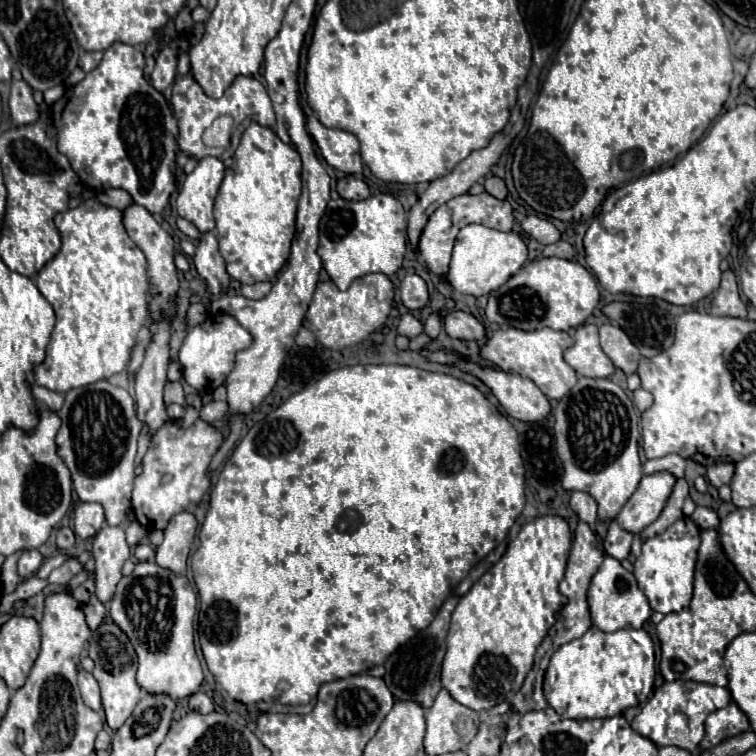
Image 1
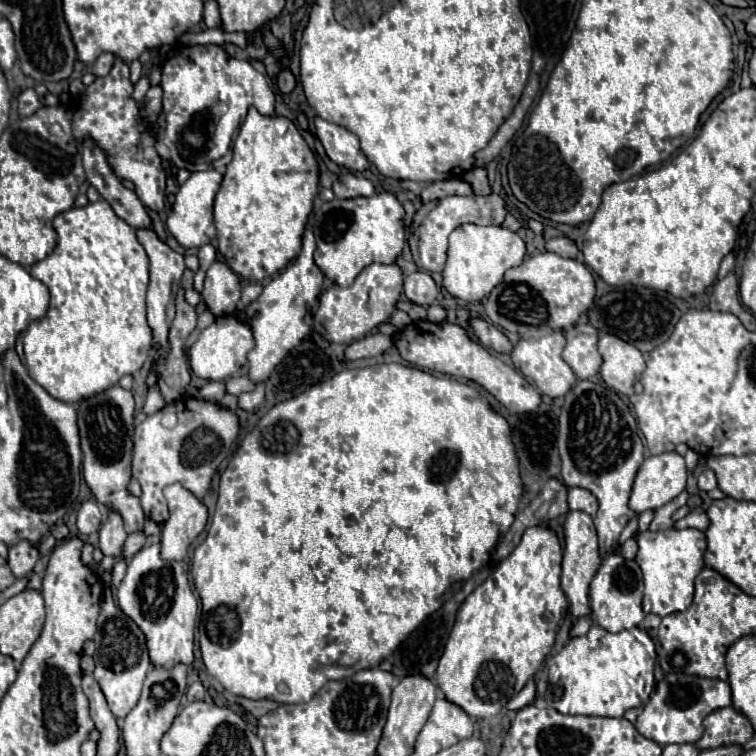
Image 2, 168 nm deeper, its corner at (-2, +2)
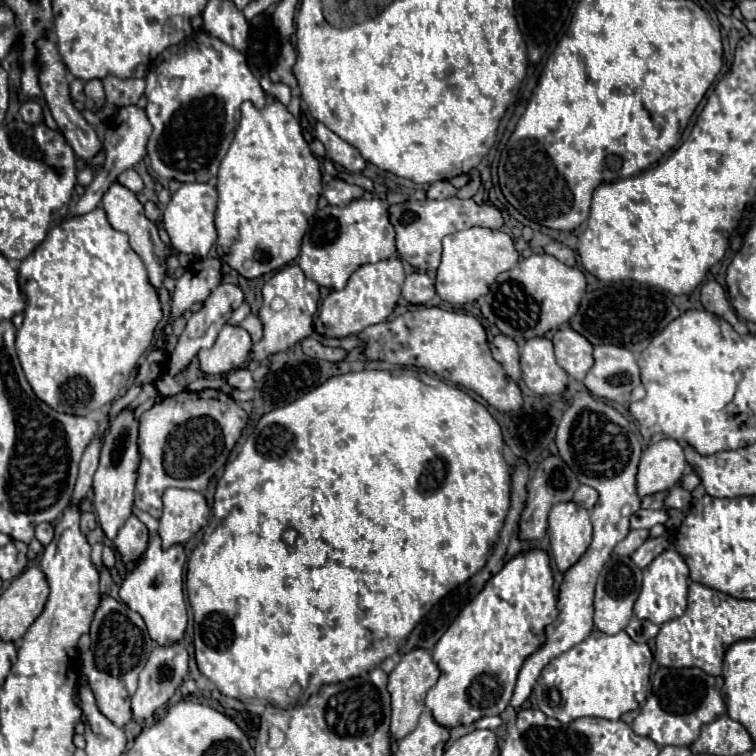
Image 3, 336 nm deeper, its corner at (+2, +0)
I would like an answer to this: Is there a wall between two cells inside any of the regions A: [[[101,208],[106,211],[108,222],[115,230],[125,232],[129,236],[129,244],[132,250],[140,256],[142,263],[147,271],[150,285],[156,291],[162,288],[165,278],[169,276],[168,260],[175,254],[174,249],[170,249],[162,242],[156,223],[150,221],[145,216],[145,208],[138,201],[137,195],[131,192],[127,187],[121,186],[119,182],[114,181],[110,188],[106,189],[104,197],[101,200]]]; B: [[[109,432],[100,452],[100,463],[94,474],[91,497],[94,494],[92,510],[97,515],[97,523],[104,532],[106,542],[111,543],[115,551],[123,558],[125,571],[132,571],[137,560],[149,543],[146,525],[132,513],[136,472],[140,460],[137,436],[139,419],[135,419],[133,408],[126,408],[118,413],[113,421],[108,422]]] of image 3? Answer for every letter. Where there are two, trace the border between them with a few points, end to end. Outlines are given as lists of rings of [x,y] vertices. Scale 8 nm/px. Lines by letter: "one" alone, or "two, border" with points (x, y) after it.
A: one
B: two, border (133, 513), (119, 528), (111, 543)

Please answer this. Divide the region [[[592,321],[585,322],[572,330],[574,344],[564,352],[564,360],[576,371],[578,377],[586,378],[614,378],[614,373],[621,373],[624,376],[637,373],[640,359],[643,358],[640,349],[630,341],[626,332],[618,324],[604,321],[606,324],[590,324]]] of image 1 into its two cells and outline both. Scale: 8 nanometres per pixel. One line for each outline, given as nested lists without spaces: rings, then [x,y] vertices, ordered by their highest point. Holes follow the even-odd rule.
[[[585,322],[572,330],[574,344],[564,352],[564,360],[576,371],[578,377],[614,378],[618,370],[599,343],[598,324]]]
[[[604,322],[606,324],[598,324],[602,351],[610,357],[618,372],[624,370],[624,376],[637,373],[640,359],[643,358],[640,349],[630,341],[628,334],[618,324]]]

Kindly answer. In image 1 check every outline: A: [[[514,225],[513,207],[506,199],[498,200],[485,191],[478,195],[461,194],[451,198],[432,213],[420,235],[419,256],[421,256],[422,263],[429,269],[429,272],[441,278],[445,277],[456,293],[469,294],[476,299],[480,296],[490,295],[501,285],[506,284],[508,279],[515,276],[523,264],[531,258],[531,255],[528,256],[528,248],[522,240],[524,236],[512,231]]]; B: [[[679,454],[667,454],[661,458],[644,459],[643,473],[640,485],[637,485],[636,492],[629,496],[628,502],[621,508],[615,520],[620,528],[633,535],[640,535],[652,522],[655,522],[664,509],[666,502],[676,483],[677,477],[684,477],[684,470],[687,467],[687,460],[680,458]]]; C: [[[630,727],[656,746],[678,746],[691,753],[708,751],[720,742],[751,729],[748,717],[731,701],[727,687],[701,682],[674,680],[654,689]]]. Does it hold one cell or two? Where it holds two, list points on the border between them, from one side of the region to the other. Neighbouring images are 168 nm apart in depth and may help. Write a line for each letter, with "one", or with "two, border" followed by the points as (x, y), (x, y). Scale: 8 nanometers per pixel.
A: two, border (511, 231), (502, 231), (476, 222), (464, 225), (456, 234), (445, 277)
B: two, border (644, 475), (665, 471), (676, 477)
C: two, border (731, 701), (722, 707), (714, 709), (705, 718), (704, 734), (699, 742), (699, 749)

